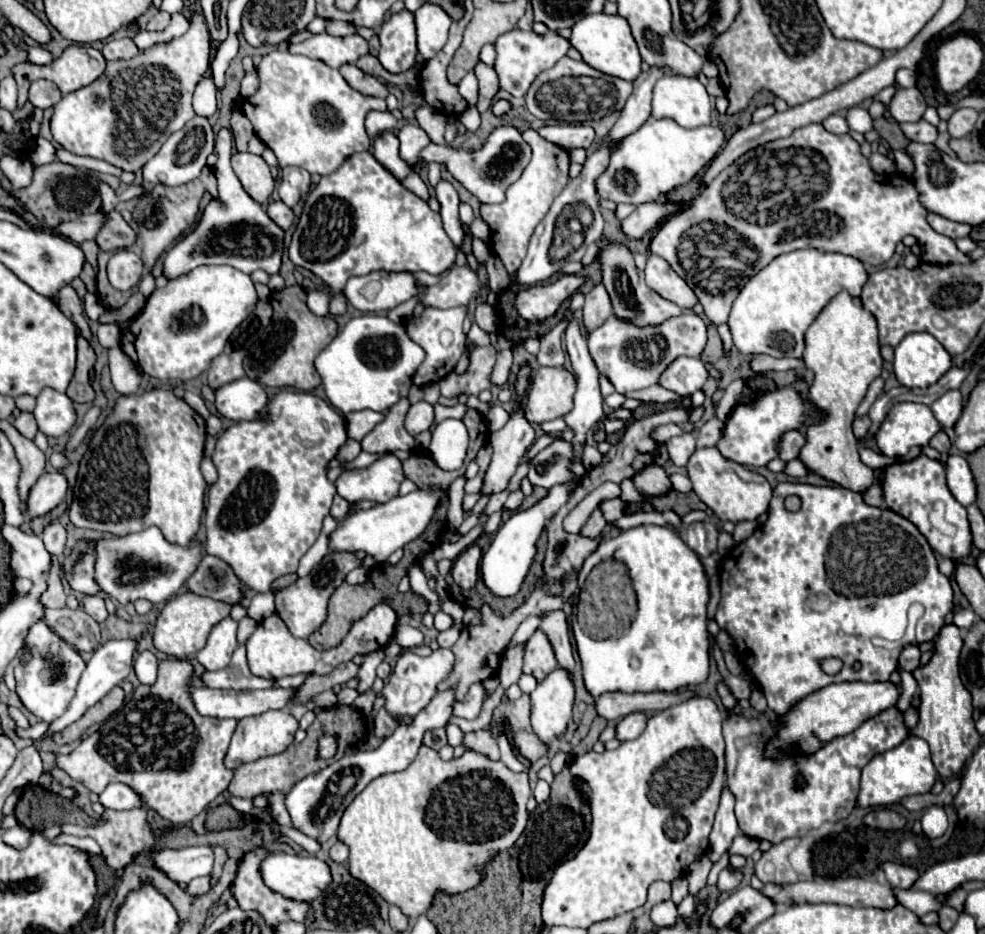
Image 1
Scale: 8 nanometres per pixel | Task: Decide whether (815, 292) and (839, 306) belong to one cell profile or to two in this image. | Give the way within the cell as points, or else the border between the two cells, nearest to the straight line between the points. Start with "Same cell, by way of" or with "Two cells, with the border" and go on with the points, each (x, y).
Two cells, with the border (801, 359), (804, 352), (805, 332), (815, 321), (815, 318), (823, 311), (823, 308), (842, 291), (847, 291), (852, 297), (860, 297)

